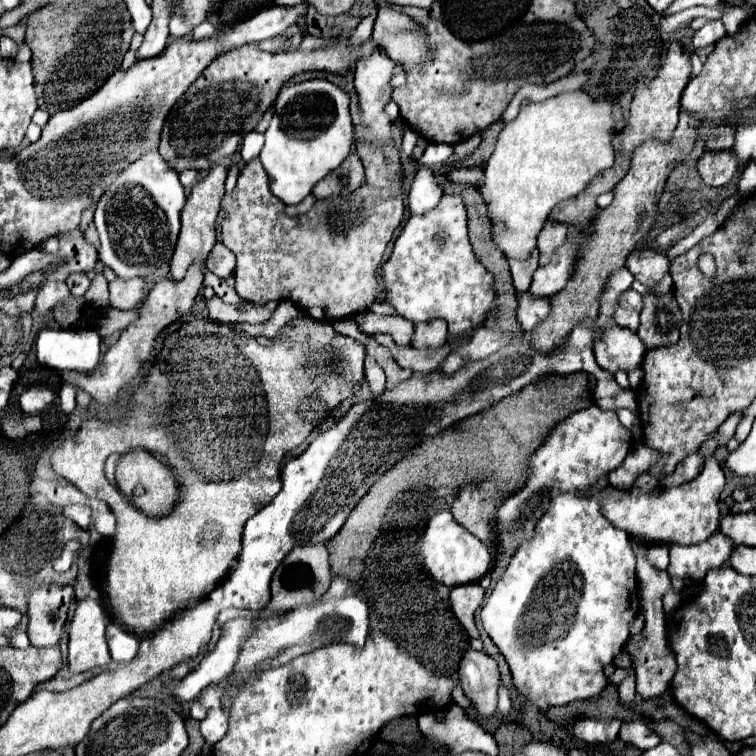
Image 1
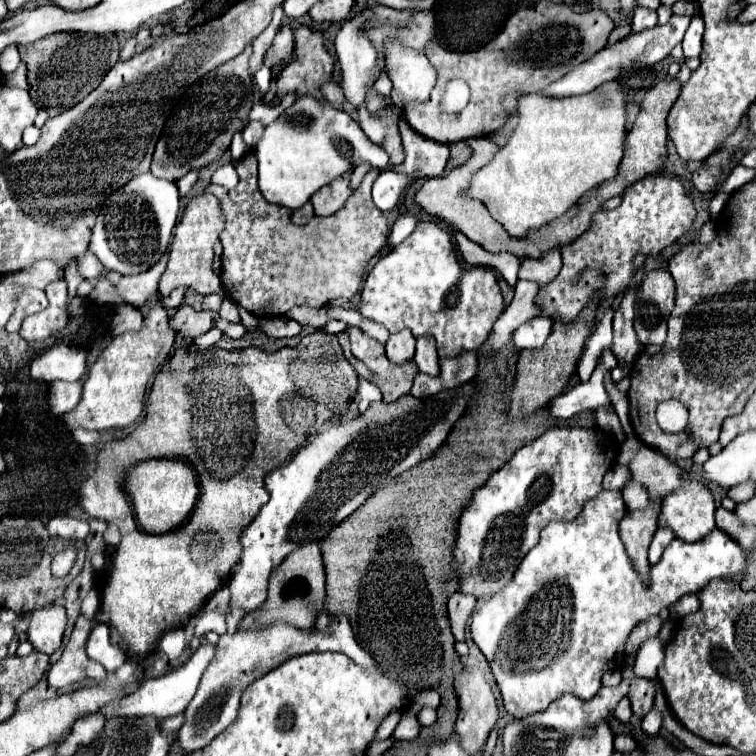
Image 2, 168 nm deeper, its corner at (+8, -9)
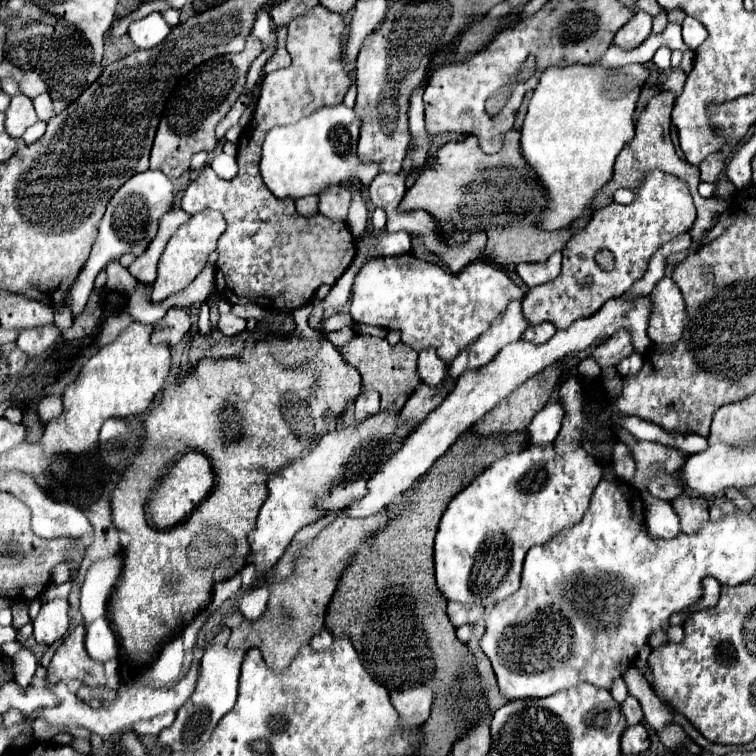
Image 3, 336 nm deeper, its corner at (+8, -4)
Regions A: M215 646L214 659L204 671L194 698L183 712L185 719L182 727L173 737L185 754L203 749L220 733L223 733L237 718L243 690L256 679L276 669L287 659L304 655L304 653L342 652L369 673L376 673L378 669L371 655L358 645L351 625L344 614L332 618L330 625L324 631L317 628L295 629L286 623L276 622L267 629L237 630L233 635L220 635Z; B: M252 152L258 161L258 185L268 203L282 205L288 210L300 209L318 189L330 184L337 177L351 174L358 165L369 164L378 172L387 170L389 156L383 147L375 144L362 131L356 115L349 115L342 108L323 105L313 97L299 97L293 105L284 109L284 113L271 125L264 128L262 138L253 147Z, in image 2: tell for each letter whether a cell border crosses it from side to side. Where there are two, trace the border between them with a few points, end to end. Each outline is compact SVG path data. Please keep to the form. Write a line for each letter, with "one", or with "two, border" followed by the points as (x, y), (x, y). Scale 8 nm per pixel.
A: one
B: one

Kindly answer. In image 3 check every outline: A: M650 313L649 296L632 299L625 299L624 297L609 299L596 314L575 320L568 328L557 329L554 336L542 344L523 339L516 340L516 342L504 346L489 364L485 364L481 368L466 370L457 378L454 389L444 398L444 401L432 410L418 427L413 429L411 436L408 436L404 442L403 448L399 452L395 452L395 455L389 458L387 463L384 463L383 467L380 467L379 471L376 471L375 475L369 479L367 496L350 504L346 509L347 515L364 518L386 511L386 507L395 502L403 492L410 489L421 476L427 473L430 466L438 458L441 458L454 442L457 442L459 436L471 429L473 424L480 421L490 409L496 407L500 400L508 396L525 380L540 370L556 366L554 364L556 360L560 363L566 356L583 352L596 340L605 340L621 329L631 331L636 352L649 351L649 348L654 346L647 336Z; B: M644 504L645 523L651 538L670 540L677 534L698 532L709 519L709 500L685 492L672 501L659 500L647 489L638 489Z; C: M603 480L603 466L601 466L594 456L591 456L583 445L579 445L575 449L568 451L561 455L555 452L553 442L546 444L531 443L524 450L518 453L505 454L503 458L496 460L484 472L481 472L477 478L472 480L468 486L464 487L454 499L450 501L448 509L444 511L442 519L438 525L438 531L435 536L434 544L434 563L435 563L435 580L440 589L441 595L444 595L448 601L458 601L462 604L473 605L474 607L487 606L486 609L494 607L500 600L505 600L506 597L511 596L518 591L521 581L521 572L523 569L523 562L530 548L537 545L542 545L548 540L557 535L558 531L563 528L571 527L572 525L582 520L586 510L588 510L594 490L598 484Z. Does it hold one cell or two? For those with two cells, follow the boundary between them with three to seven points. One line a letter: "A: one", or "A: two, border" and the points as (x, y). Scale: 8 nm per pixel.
A: one
B: two, border (670, 501), (669, 503), (677, 516), (681, 532)
C: one

